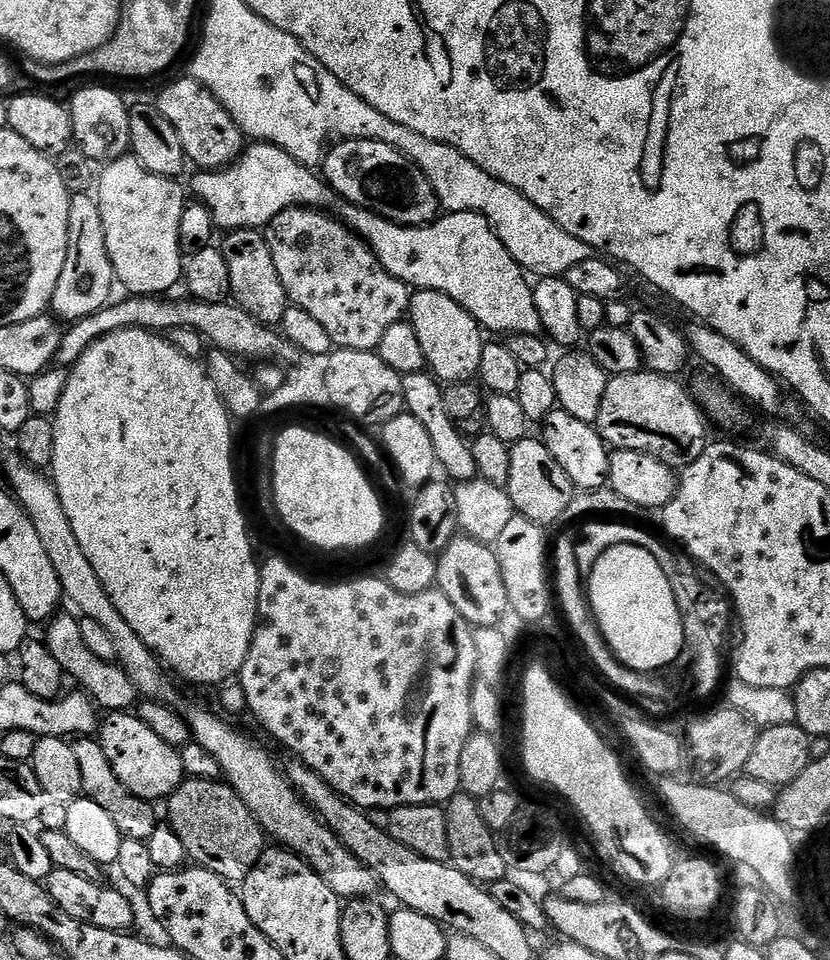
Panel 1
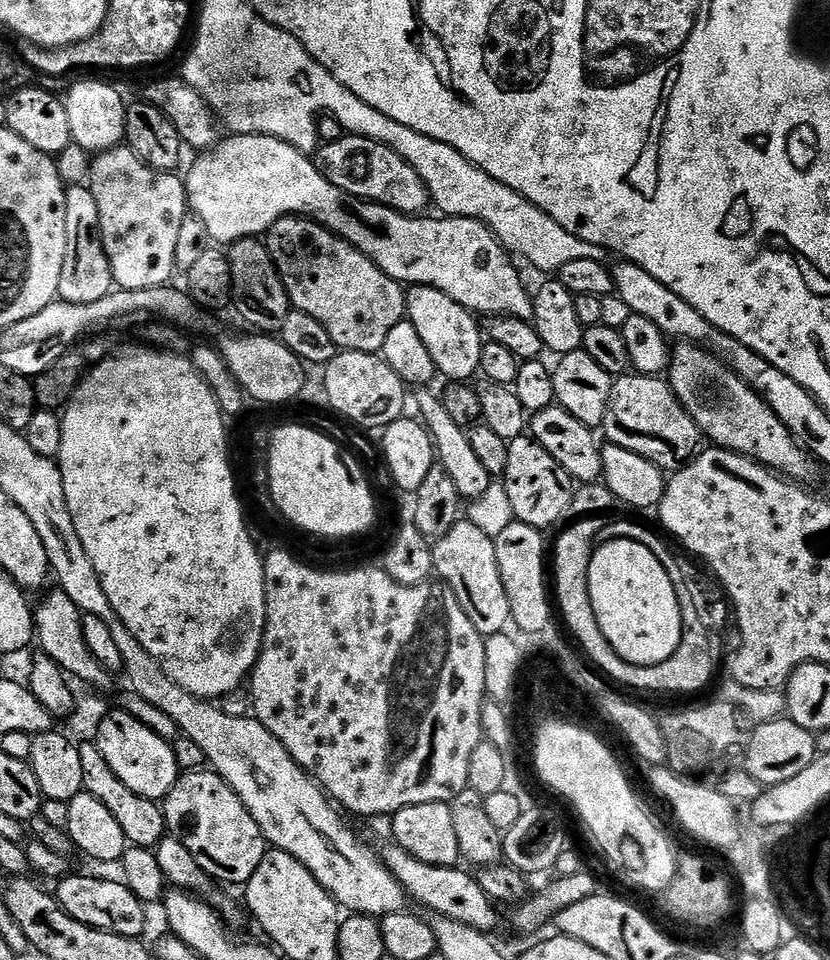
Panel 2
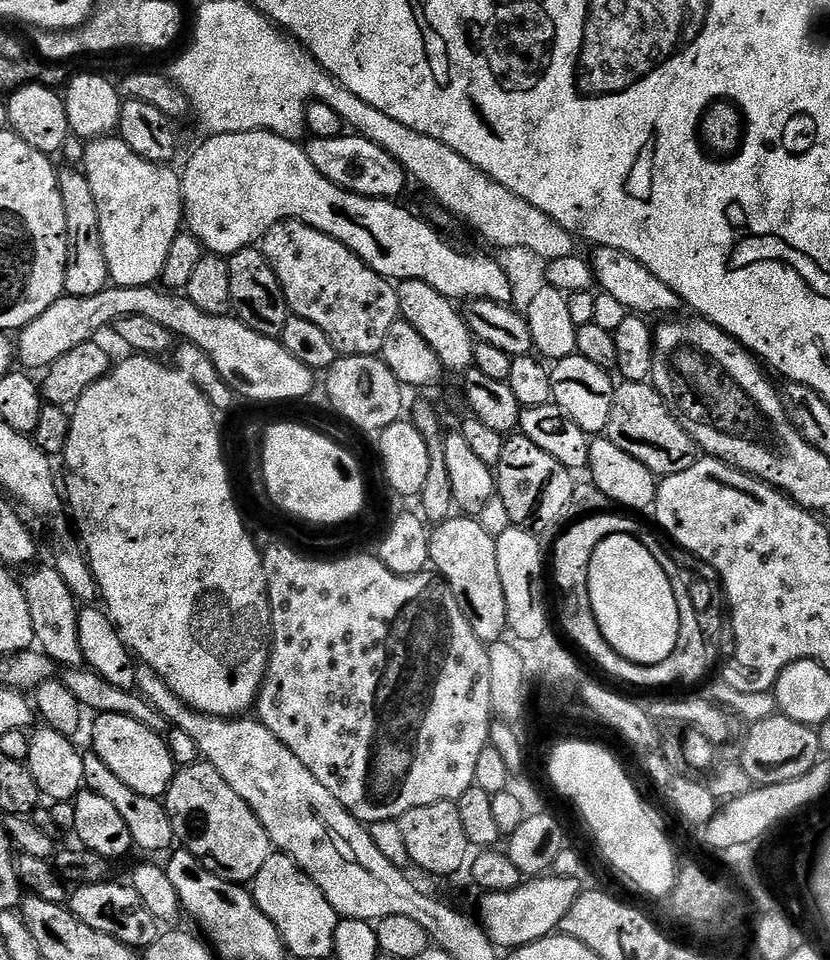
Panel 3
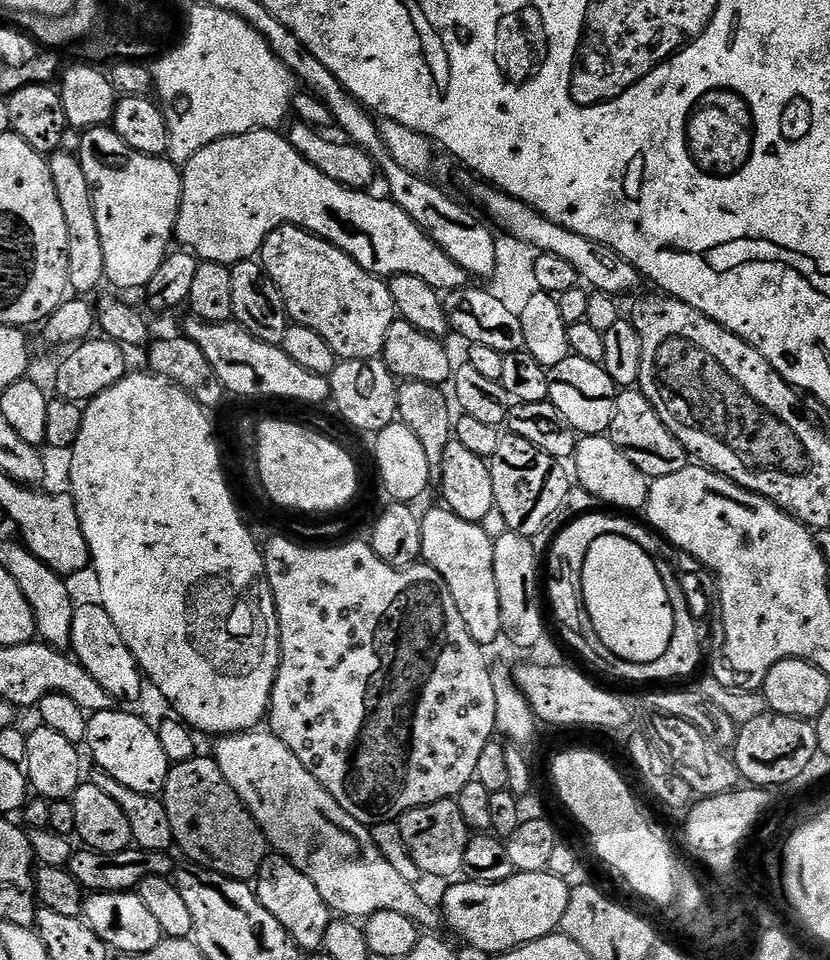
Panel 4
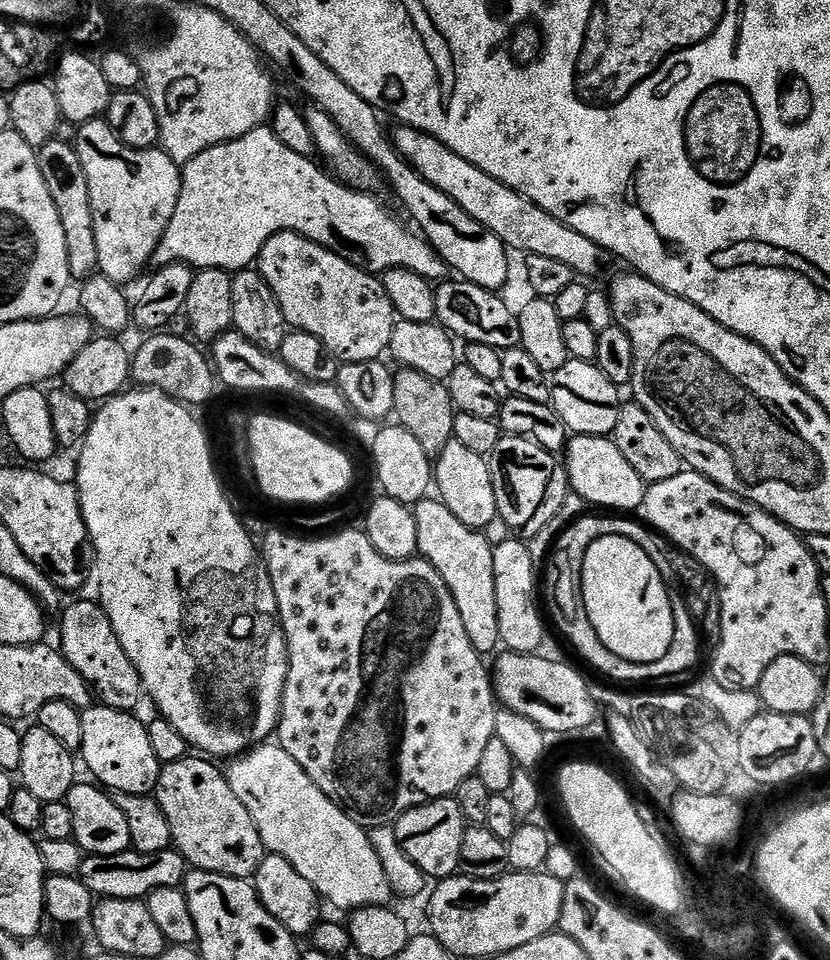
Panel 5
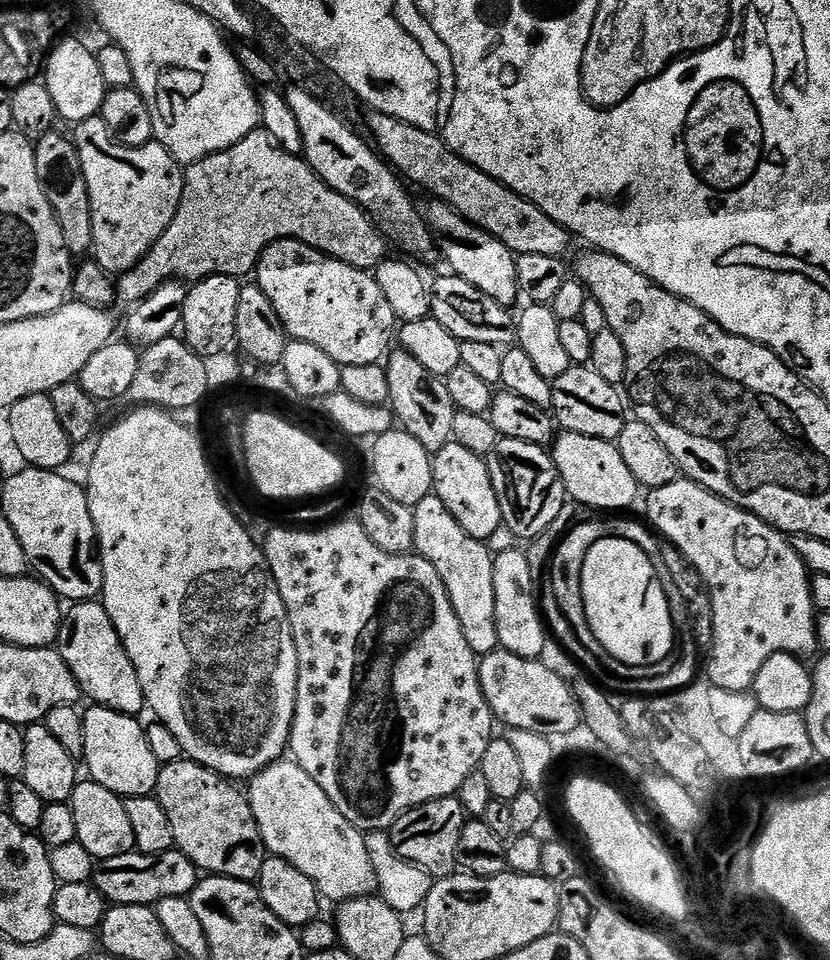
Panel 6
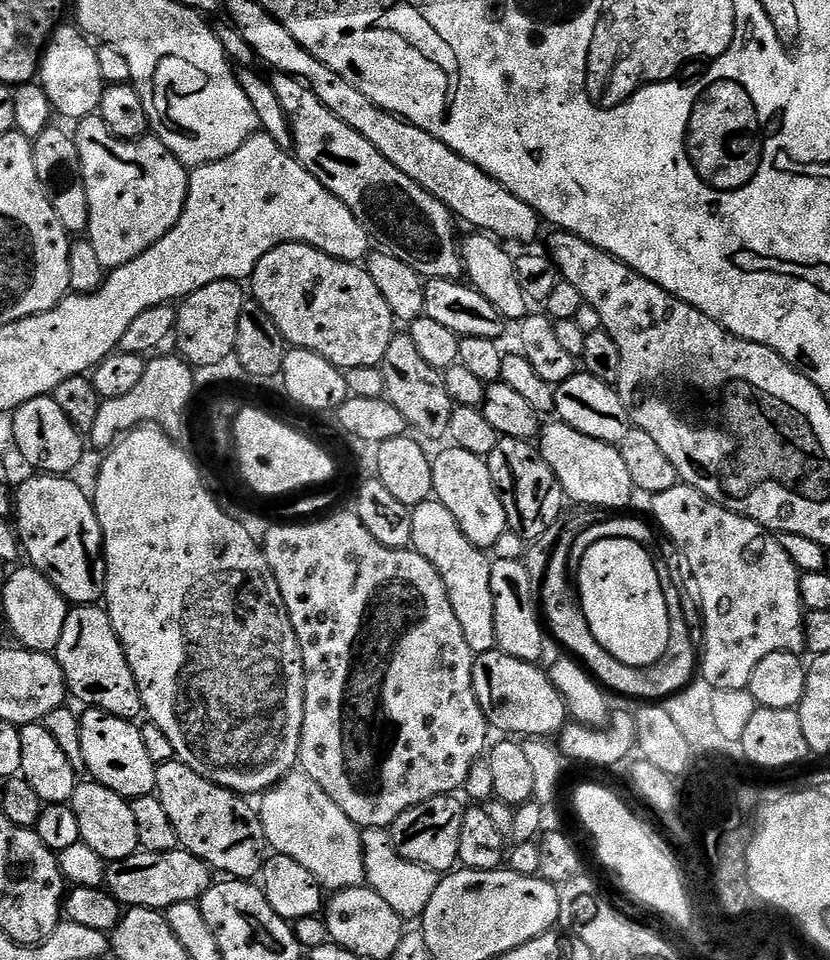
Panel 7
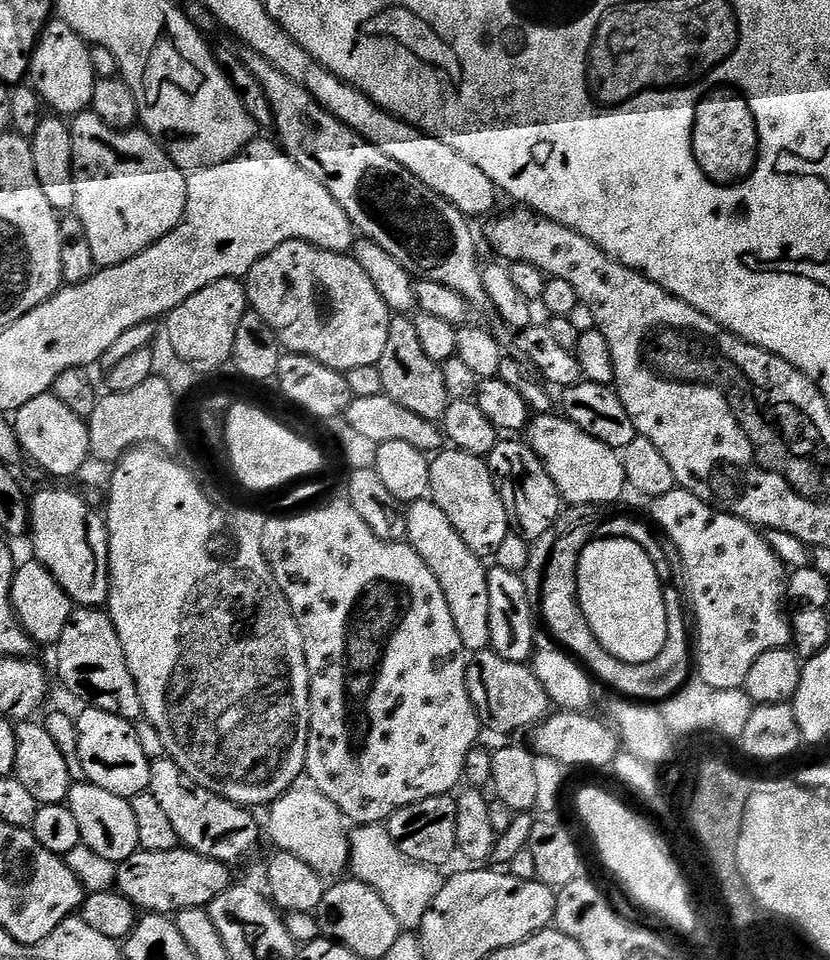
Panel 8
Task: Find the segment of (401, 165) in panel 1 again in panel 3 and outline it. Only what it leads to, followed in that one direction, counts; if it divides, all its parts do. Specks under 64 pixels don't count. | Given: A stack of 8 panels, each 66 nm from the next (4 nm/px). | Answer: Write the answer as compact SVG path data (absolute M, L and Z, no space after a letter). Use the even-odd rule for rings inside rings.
M359 134L347 135L316 136L309 144L306 144L310 162L314 162L314 170L318 170L318 174L325 176L330 183L359 196L391 201L400 198L396 196L404 192L404 180L406 181L404 167L382 146L370 142Z

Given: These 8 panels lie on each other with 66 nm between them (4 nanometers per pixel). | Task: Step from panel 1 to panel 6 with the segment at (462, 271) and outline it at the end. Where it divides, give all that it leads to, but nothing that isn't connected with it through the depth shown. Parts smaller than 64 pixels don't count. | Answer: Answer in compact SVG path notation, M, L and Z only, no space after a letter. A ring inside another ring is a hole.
M257 130L242 138L242 142L230 146L230 150L222 150L202 158L197 164L187 165L182 198L170 226L166 226L162 238L154 242L152 249L143 258L129 272L119 277L118 292L128 302L135 302L158 290L167 280L195 282L205 280L207 276L244 278L247 272L249 275L255 269L269 244L279 240L301 240L325 256L333 256L335 260L365 270L376 269L390 251L389 241L376 227L376 223L364 213L364 209L333 188L328 188L307 160L286 154L274 143L268 132Z

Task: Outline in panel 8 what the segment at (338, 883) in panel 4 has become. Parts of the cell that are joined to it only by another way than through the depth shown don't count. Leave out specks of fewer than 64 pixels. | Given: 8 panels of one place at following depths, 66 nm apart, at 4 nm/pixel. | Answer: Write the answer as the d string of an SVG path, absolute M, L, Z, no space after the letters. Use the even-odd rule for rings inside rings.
M311 786L291 788L285 796L278 797L267 812L266 832L272 835L279 851L294 854L294 858L302 858L306 866L314 866L314 870L325 878L339 877L339 872L349 867L350 832L345 818L338 806L334 806L334 802L330 802L330 798L326 798L318 789Z

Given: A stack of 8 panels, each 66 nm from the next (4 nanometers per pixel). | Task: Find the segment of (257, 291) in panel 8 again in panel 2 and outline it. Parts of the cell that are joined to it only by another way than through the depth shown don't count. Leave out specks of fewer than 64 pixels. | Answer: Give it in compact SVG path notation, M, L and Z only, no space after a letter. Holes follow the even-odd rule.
M283 216L266 233L266 243L278 274L286 286L293 309L310 314L334 338L337 349L346 352L383 353L390 329L405 319L405 289L399 280L390 278L366 254L354 248L350 242L326 230L322 224L302 216Z

